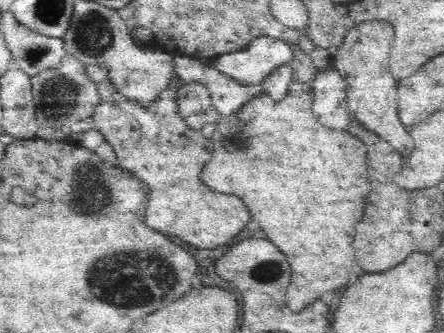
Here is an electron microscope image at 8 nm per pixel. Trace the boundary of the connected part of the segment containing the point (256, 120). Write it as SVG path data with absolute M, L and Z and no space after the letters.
M297 80L289 84L287 96L281 102L261 92L261 96L253 97L247 104L229 117L221 117L212 132L215 144L213 158L203 168L203 182L215 192L235 194L245 200L253 218L261 224L267 238L285 252L293 278L286 292L287 304L293 312L299 312L313 300L321 298L323 292L331 292L341 288L351 280L351 270L355 266L355 248L353 236L355 228L363 218L363 210L367 204L367 194L371 192L367 178L367 160L365 160L365 144L341 130L329 130L321 126L317 116L311 110L314 92L310 83Z

